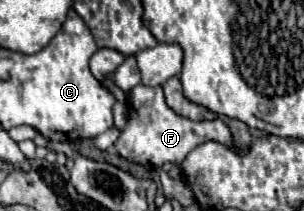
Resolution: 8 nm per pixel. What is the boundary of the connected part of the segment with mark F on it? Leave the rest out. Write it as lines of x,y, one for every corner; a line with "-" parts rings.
137,85
127,93
129,99
129,117
125,127
121,129
119,139
115,141
115,151
131,163
139,163
143,167
163,167
163,163
181,163
189,151
197,145
213,139
225,143
233,149
231,131
223,121
191,121
179,117
171,111
163,99
161,87
145,87

